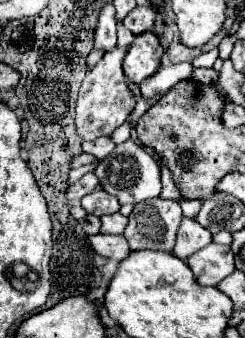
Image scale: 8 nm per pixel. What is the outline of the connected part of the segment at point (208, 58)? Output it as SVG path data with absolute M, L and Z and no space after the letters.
M215 48L207 53L203 53L192 62L193 69L199 68L201 66L213 66L213 62L217 59L219 55L218 49Z

